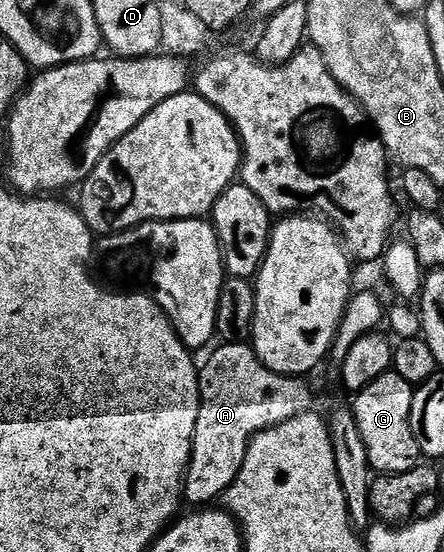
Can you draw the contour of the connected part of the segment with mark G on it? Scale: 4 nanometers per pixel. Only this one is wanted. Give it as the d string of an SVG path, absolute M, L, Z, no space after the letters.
M389 372L378 380L374 380L365 390L361 390L355 395L354 413L358 432L362 432L362 444L366 444L366 456L377 475L410 472L410 468L414 468L421 461L420 446L416 443L416 437L412 431L413 393L414 387L409 382L402 380L402 376Z

